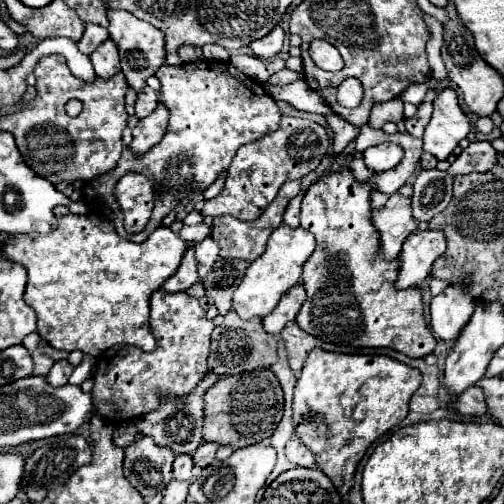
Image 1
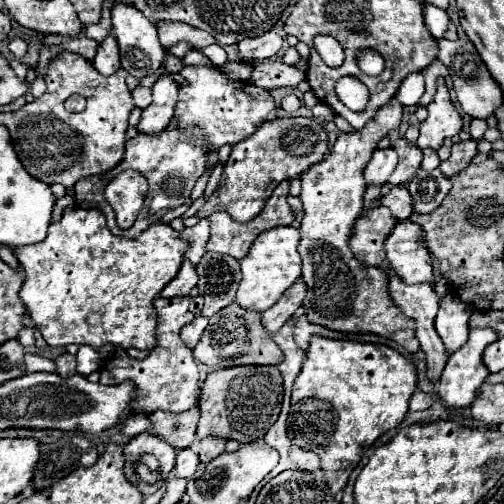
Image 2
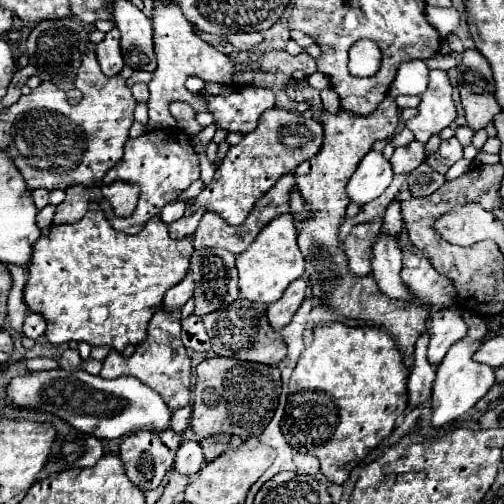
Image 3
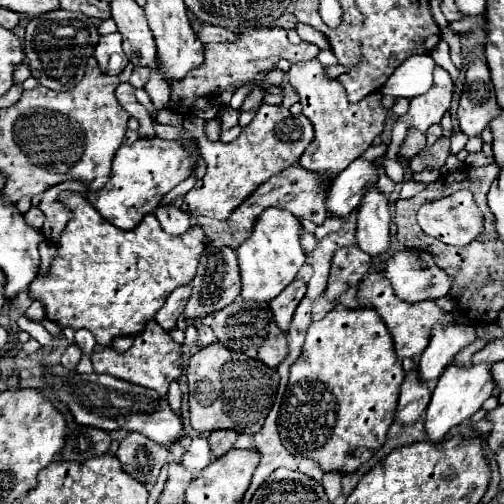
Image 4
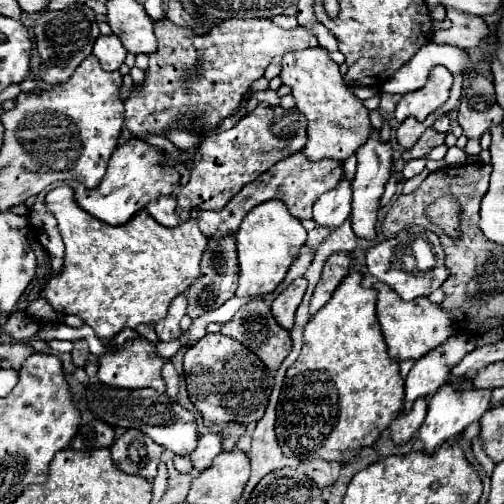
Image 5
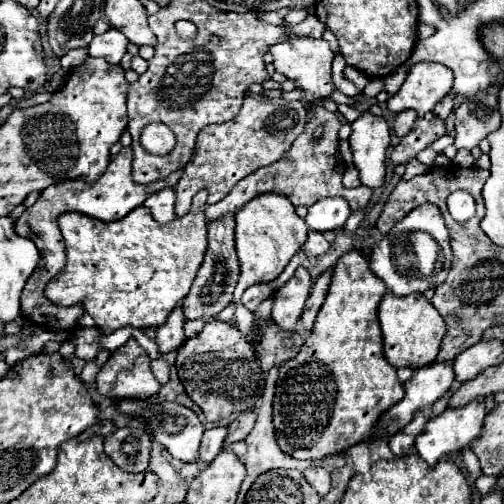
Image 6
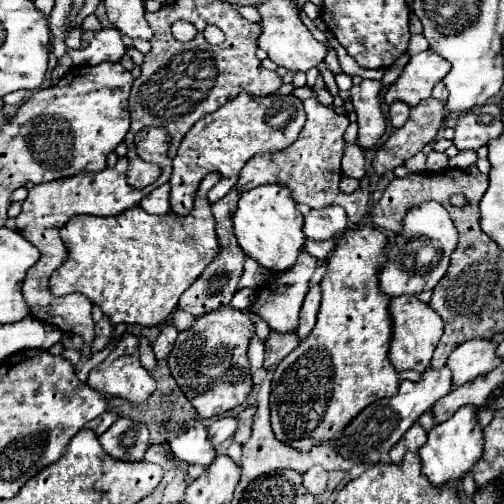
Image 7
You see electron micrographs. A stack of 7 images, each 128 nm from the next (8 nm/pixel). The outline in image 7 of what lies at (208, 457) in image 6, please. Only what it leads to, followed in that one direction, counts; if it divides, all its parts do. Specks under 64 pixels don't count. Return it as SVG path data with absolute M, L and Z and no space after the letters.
M224 416L224 418L214 420L214 422L210 424L210 428L208 428L208 438L210 438L212 446L218 446L218 444L222 444L224 440L228 440L228 438L234 434L236 426L238 426L236 418Z

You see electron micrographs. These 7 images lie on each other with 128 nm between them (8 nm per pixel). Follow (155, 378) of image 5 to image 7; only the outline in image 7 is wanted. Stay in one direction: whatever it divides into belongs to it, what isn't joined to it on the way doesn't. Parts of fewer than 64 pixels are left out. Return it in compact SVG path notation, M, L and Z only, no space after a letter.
M124 334L120 338L120 342L116 344L116 348L108 354L108 358L96 366L90 376L88 376L88 386L92 390L98 390L102 394L110 394L110 396L120 396L128 402L140 404L144 402L154 390L156 390L156 382L150 376L150 372L146 368L142 368L140 364L140 356L138 356L138 338L134 334Z

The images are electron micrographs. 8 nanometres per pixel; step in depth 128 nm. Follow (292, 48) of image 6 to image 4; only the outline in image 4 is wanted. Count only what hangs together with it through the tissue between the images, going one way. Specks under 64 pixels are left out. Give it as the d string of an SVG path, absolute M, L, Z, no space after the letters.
M314 58L308 64L294 64L288 70L290 84L300 96L302 114L308 116L316 128L316 140L306 148L304 156L300 158L300 166L308 172L316 172L326 176L326 184L322 186L324 192L330 192L330 182L348 168L350 162L360 158L370 146L376 136L382 134L386 122L386 110L382 108L382 94L376 92L362 100L360 104L352 104L344 96L344 88L340 88L338 80L328 80L324 74L324 66Z

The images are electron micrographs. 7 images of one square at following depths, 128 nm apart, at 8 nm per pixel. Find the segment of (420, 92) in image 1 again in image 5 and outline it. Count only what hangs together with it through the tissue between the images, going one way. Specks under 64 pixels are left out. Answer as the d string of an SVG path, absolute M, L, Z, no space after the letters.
M430 41L428 44L424 44L412 56L412 60L406 62L380 88L382 88L382 92L388 92L388 94L416 92L416 90L424 88L428 72L438 65L446 66L450 72L466 72L468 70L468 56L462 48L440 45Z

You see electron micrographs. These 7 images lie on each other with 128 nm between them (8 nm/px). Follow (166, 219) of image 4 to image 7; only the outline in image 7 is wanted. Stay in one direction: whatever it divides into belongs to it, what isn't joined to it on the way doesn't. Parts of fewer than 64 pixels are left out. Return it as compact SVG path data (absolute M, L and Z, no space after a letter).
M162 184L156 190L152 190L148 196L144 196L140 206L156 216L170 214L170 184Z

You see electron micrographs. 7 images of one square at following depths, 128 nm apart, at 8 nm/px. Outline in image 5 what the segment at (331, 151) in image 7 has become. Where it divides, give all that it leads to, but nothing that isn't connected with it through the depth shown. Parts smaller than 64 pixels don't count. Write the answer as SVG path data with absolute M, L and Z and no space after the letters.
M296 152L296 156L290 156L288 160L280 160L280 164L272 166L268 172L264 172L264 176L256 178L252 184L246 184L244 190L238 192L230 200L230 204L226 204L220 212L200 212L198 224L200 224L202 234L206 238L214 238L214 240L224 238L224 236L236 236L244 216L254 206L268 202L268 200L282 200L286 204L286 208L292 212L292 216L296 216L298 220L312 220L312 204L318 200L318 196L322 196L324 192L328 192L342 180L344 168L336 160L310 162L302 154L304 152Z

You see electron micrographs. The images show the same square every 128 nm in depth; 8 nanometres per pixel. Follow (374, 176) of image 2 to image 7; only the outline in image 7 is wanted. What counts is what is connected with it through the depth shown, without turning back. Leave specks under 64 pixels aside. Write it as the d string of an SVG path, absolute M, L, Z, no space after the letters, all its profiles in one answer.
M334 204L328 208L310 210L304 218L304 234L310 240L328 240L336 234L344 232L348 226L348 218L342 206Z

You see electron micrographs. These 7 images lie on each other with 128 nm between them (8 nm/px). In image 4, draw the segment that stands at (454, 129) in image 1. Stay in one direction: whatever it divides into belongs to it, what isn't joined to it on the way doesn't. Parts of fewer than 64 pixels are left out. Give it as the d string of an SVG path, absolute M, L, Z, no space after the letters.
M436 66L432 88L426 94L412 98L408 114L404 114L396 120L396 124L392 128L392 146L388 148L390 158L396 158L396 152L402 144L402 140L406 140L410 128L416 128L422 134L426 134L426 130L432 124L440 124L442 116L450 110L452 92L454 92L454 82L452 82L450 74L444 68Z

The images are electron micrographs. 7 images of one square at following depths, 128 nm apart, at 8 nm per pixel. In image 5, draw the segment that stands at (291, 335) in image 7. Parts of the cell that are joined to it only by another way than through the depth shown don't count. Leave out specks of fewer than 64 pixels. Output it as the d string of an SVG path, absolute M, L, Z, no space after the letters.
M252 300L246 302L234 316L230 322L226 322L220 330L224 336L230 336L234 340L238 340L240 344L244 344L248 350L252 350L264 364L268 370L278 370L282 360L288 356L290 352L290 336L288 332L278 326L278 322L274 320L272 312L270 312L270 302L264 300Z

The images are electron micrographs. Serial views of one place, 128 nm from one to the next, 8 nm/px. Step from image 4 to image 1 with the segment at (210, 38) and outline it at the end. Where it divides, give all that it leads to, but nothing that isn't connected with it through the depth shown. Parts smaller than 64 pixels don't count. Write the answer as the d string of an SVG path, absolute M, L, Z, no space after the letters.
M278 24L268 36L264 36L264 38L260 38L260 40L254 40L254 42L250 44L250 50L252 50L258 58L262 58L262 60L270 60L270 58L274 58L274 56L280 54L282 42L284 42L284 30L282 30L282 26Z

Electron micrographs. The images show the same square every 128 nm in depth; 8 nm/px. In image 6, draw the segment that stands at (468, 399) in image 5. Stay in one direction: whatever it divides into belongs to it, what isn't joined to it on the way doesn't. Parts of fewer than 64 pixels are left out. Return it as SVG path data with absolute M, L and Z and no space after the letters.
M478 396L476 400L468 402L462 408L446 408L442 414L430 418L424 426L424 430L420 432L420 436L416 438L416 450L418 454L430 464L434 466L438 460L450 458L456 452L460 452L464 446L470 446L472 440L476 440L476 436L480 434L482 422L486 416L486 408L484 408L484 396Z

